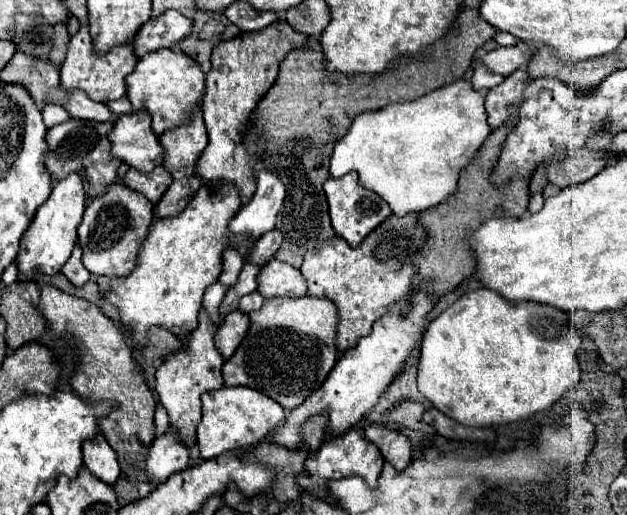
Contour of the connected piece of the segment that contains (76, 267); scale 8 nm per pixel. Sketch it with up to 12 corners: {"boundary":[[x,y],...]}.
{"boundary":[[77,245],[63,265],[63,275],[81,287],[91,273],[81,263],[81,247]]}

